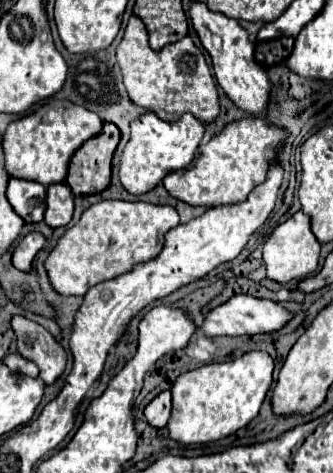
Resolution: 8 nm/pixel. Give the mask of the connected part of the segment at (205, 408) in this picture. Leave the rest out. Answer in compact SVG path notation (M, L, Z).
M246 352L232 362L200 366L196 370L180 374L172 384L172 396L168 390L158 394L146 406L144 416L154 428L164 428L168 424L170 438L184 446L222 440L258 416L258 410L272 384L272 370L274 362L266 352Z

